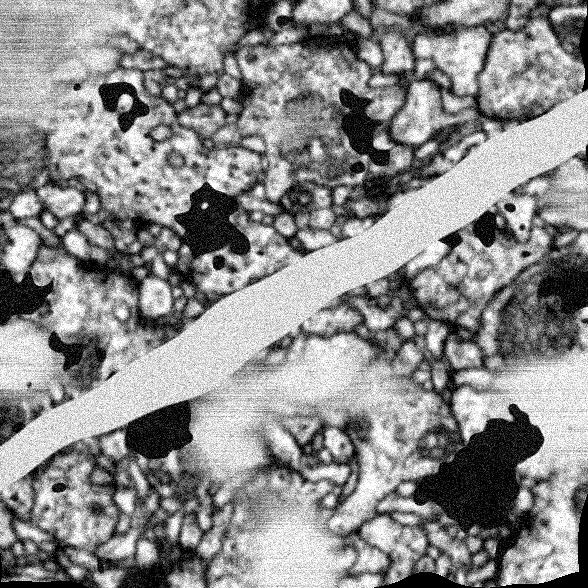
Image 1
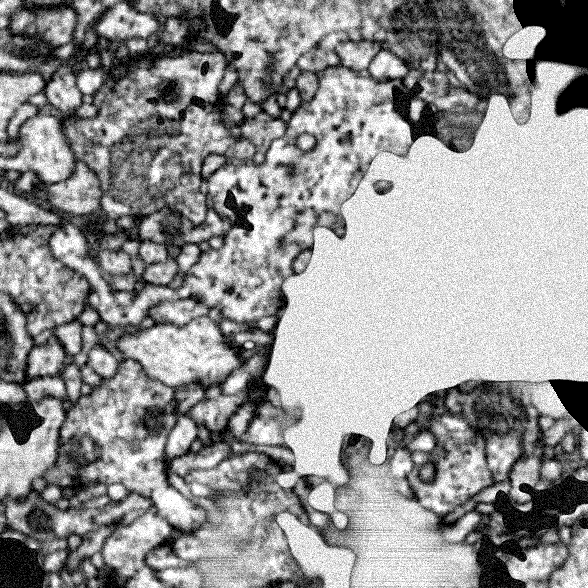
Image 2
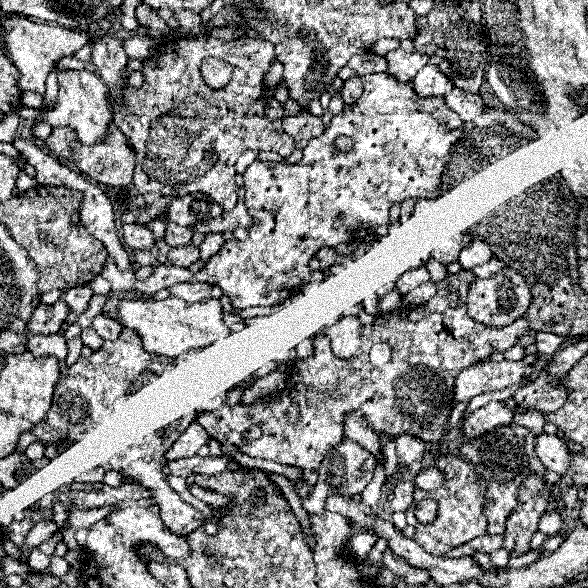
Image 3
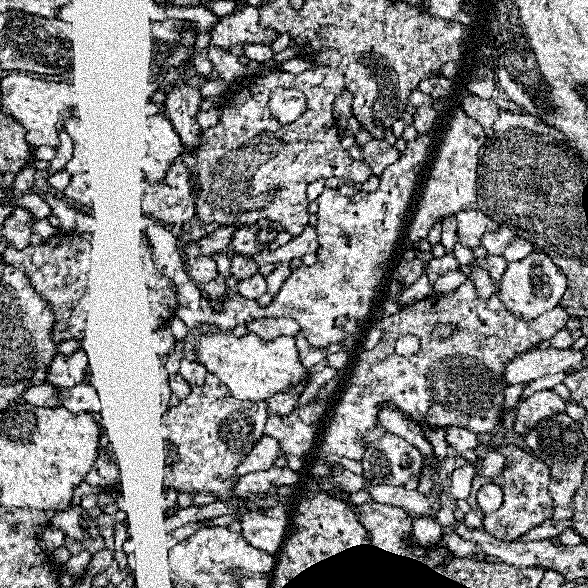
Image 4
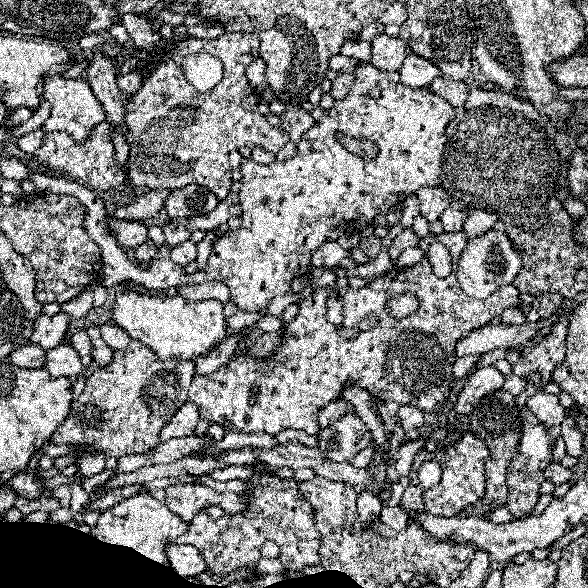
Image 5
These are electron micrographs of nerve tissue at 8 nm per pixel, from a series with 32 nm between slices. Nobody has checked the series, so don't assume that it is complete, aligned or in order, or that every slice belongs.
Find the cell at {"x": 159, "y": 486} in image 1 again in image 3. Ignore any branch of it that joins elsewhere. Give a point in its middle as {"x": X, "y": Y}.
{"x": 347, "y": 469}

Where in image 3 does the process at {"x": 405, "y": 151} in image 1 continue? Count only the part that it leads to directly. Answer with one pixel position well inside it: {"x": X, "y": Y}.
{"x": 112, "y": 164}

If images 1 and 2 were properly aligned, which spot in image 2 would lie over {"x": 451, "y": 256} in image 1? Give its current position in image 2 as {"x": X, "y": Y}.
{"x": 49, "y": 257}

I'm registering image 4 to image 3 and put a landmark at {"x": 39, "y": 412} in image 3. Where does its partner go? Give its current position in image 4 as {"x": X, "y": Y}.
{"x": 87, "y": 463}

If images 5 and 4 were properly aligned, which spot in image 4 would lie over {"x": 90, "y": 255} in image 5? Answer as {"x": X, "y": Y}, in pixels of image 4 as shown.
{"x": 164, "y": 291}

